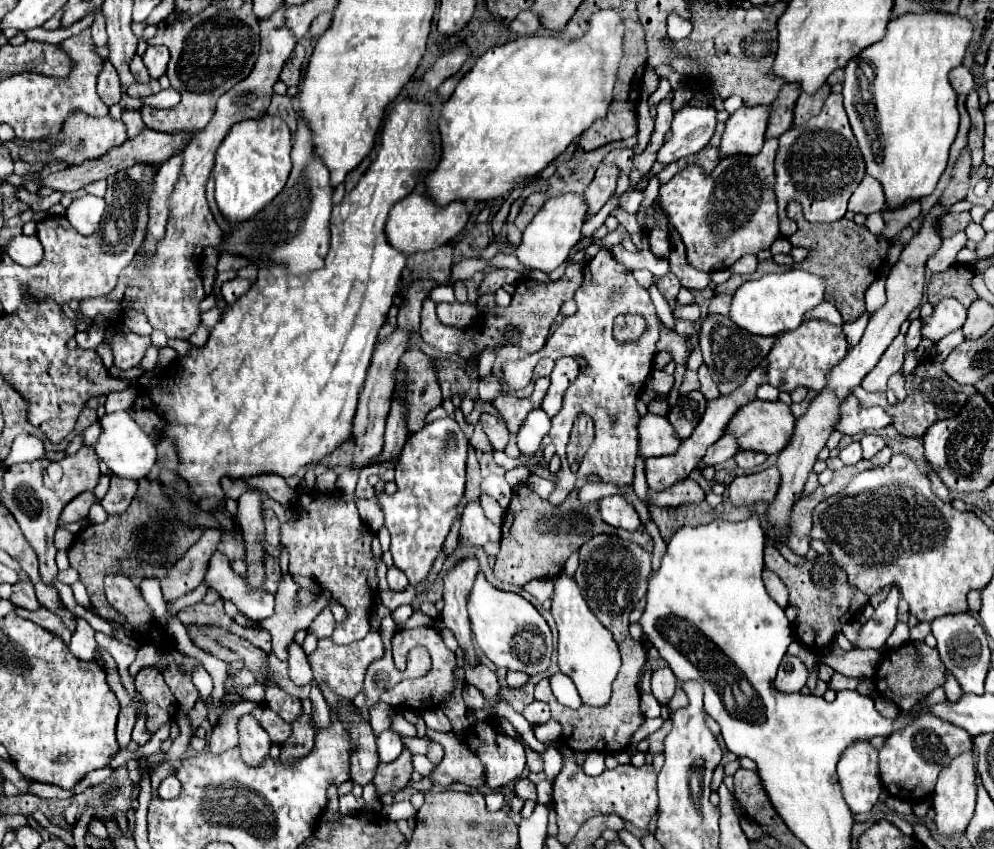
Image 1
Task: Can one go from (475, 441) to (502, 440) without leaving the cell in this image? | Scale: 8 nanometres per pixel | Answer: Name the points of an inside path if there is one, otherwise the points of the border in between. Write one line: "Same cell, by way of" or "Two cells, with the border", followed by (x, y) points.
Two cells, with the border (479, 421), (480, 424), (482, 424), (482, 428), (484, 429), (484, 432), (486, 432), (486, 436), (488, 436), (488, 440), (490, 440), (494, 449)

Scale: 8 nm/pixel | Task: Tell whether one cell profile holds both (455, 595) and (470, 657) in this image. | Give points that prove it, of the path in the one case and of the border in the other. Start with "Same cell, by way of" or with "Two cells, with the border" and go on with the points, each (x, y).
Same cell, by way of (460, 625)

